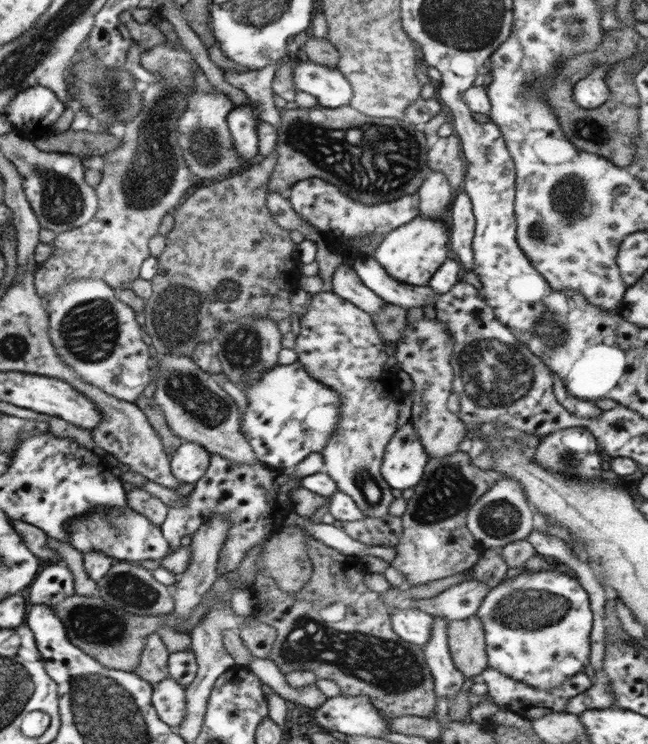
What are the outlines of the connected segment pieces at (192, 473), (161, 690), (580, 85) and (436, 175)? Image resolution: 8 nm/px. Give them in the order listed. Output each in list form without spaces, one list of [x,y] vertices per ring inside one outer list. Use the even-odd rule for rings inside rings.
[[[185,441],[170,455],[170,469],[180,482],[194,484],[208,470],[210,456],[196,441]]]
[[[172,678],[161,680],[152,687],[152,705],[160,720],[171,727],[180,726],[186,716],[186,689]]]
[[[609,66],[595,67],[584,79],[581,79],[573,89],[573,99],[585,110],[602,106],[610,96],[609,86],[605,82]]]
[[[432,171],[430,177],[420,186],[419,216],[430,220],[444,220],[450,212],[453,190],[442,172]]]

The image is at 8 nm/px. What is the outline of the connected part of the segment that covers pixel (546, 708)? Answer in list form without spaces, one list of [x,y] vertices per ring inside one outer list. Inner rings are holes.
[[[489,667],[486,668],[479,677],[482,677],[482,681],[486,683],[488,687],[487,695],[492,698],[495,705],[498,705],[504,711],[516,713],[529,721],[538,720],[538,718],[542,718],[542,716],[548,716],[548,714],[556,712],[566,713],[566,704],[568,704],[574,696],[578,696],[580,692],[588,690],[594,683],[594,678],[589,672],[568,678],[562,686],[550,688],[550,690],[530,688],[530,686],[503,676],[499,671]]]

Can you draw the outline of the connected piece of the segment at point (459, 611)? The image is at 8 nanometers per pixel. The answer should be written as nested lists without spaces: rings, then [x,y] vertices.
[[[473,578],[448,588],[435,598],[412,600],[408,606],[418,608],[433,617],[446,617],[449,621],[466,620],[477,614],[489,592],[488,584]]]

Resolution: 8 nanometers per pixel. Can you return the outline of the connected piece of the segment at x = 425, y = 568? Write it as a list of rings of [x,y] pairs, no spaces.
[[[458,451],[446,458],[429,458],[424,466],[422,479],[414,486],[415,494],[407,500],[407,508],[401,516],[403,521],[403,534],[400,543],[397,544],[396,559],[390,563],[393,569],[398,570],[408,582],[408,586],[420,586],[429,584],[432,580],[442,580],[448,576],[464,573],[472,570],[480,559],[480,546],[478,541],[469,532],[466,519],[468,509],[472,507],[480,496],[484,495],[499,478],[498,472],[492,470],[484,472],[472,464],[472,459],[467,452]]]

